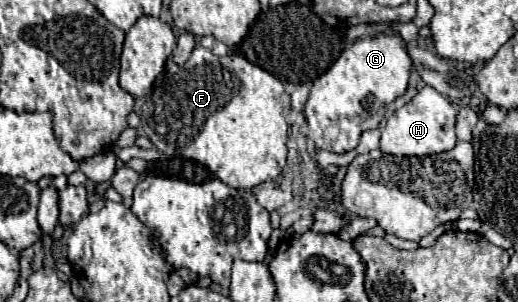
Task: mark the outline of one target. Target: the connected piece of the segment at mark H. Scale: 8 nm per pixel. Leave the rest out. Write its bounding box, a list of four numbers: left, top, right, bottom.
[381,87,457,155]

